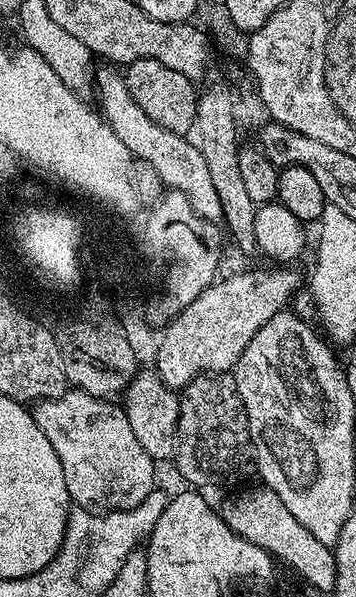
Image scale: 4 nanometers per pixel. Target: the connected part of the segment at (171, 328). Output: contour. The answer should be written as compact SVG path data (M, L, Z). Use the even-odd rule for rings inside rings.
M242 271L221 279L205 287L192 305L165 324L156 370L171 389L185 389L200 375L233 372L260 325L287 310L296 294L293 277L278 271Z

